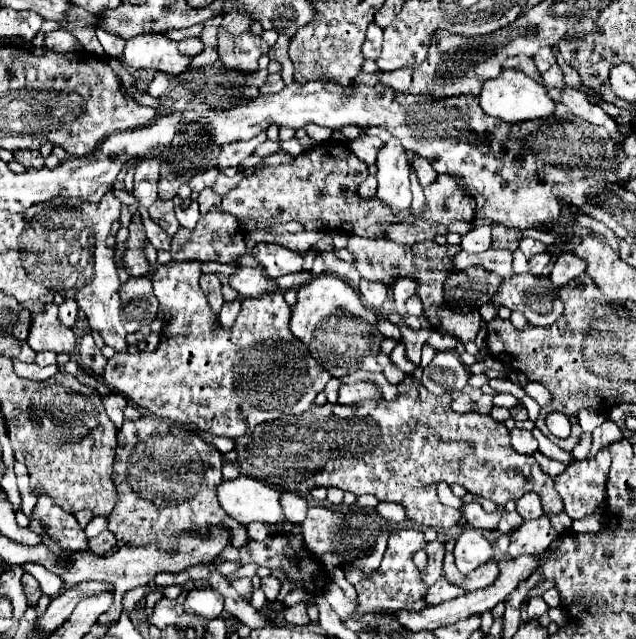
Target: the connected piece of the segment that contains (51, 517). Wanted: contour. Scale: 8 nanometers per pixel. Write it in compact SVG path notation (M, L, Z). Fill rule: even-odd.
M43 489L39 493L33 517L31 517L31 531L35 533L49 533L63 549L71 551L85 551L87 549L87 535L77 519L63 511Z

